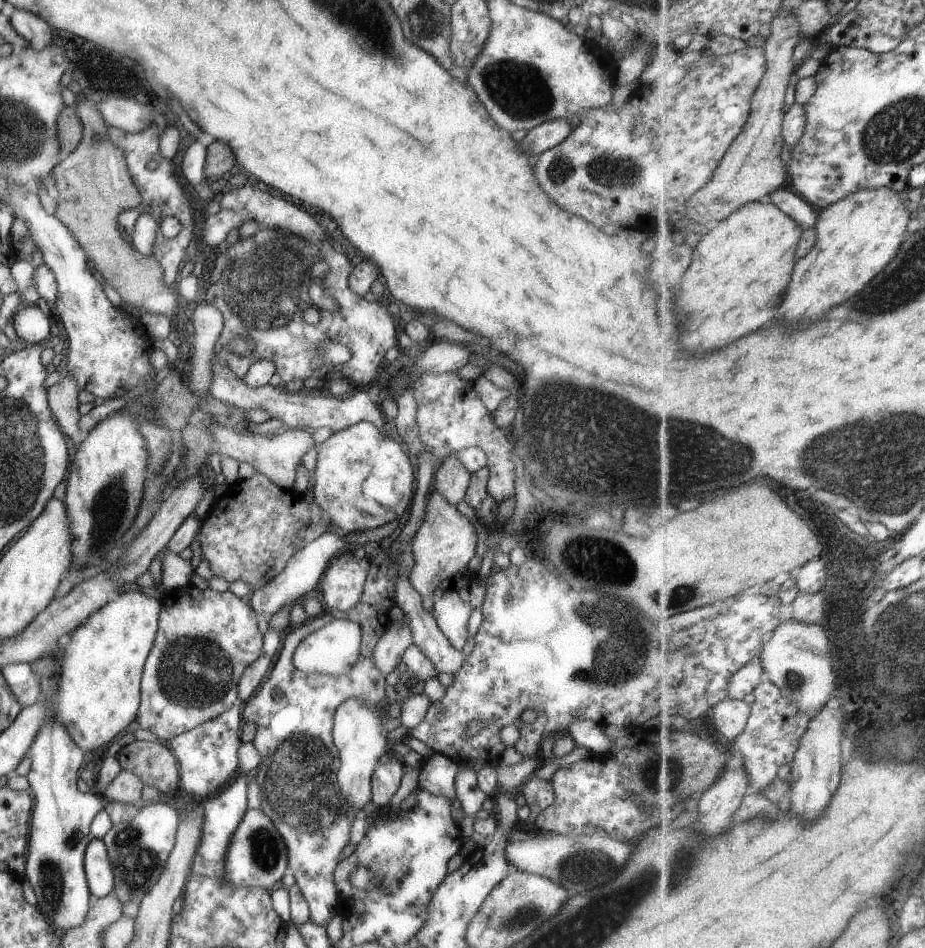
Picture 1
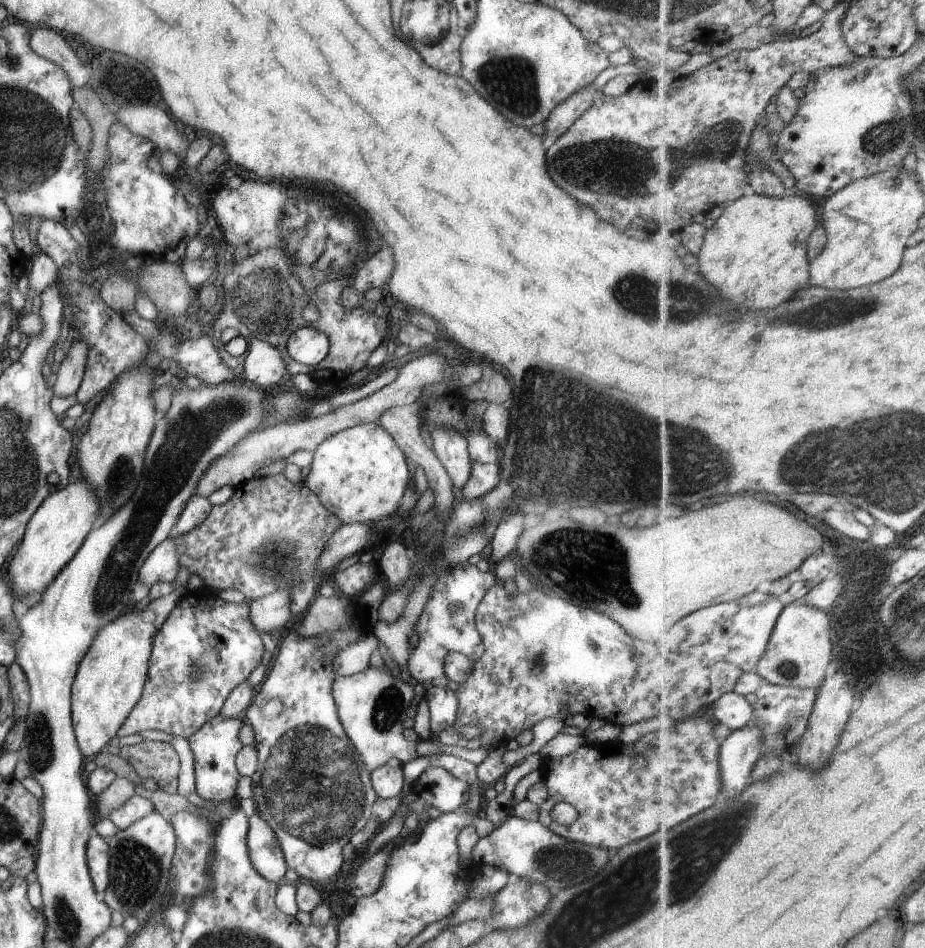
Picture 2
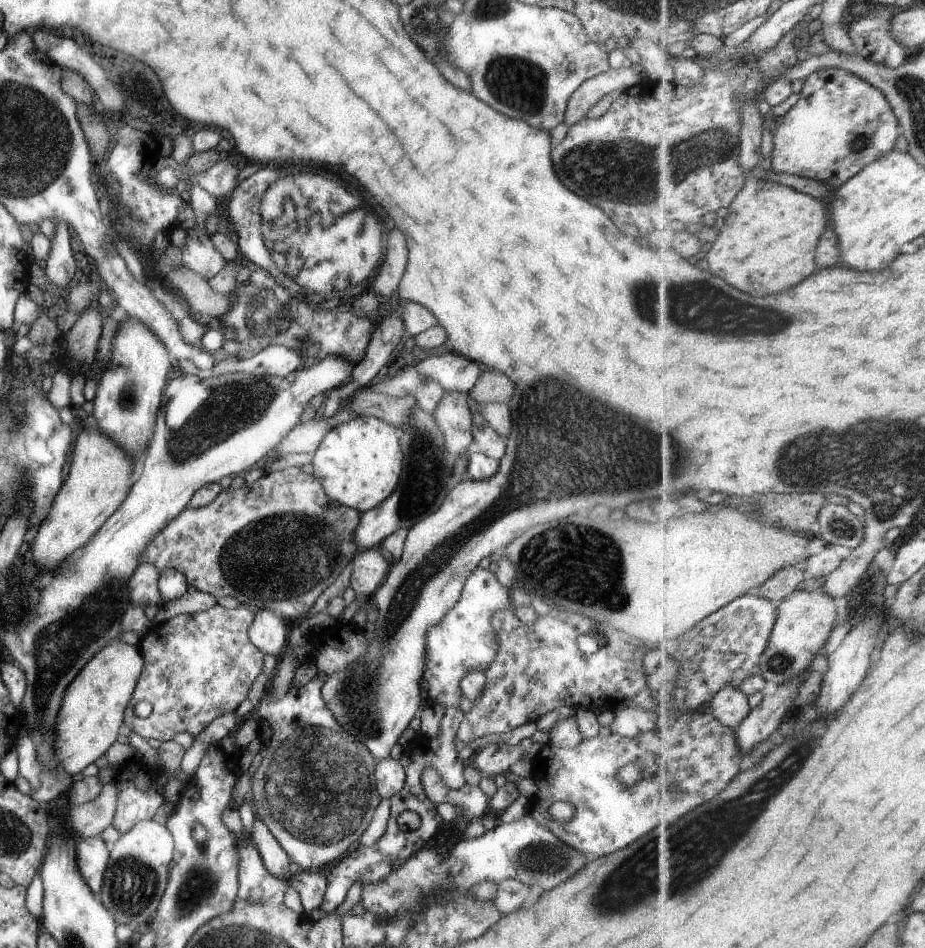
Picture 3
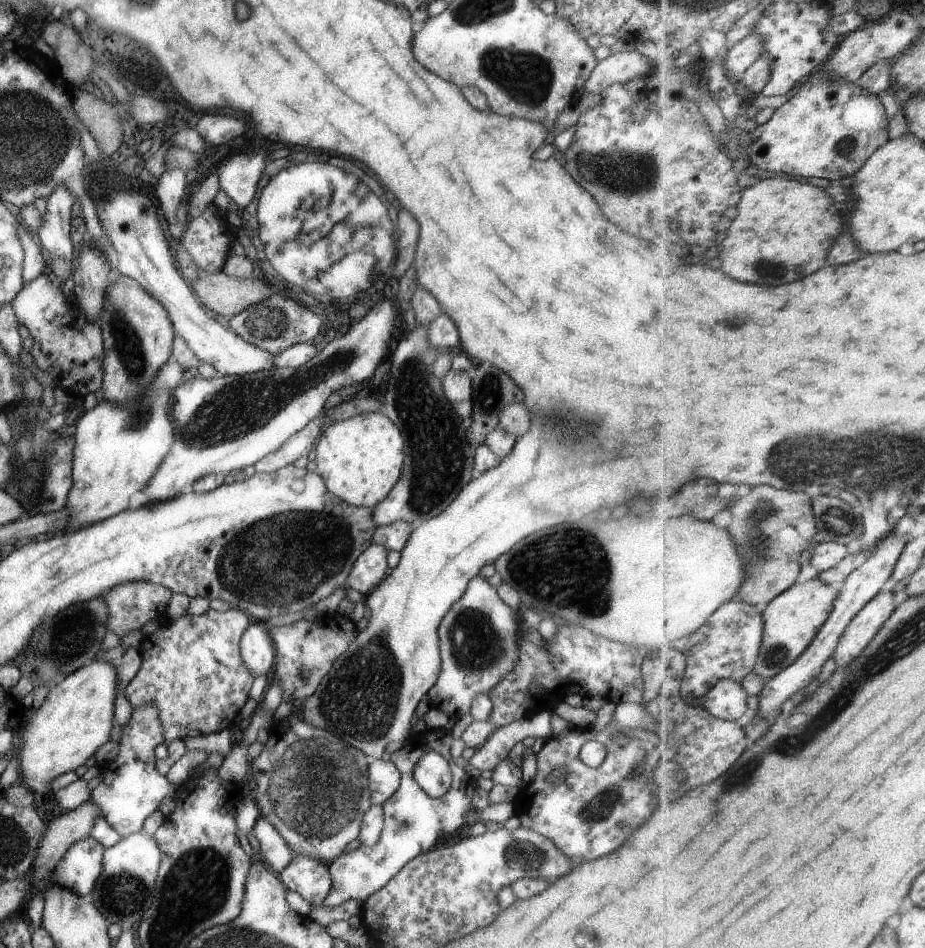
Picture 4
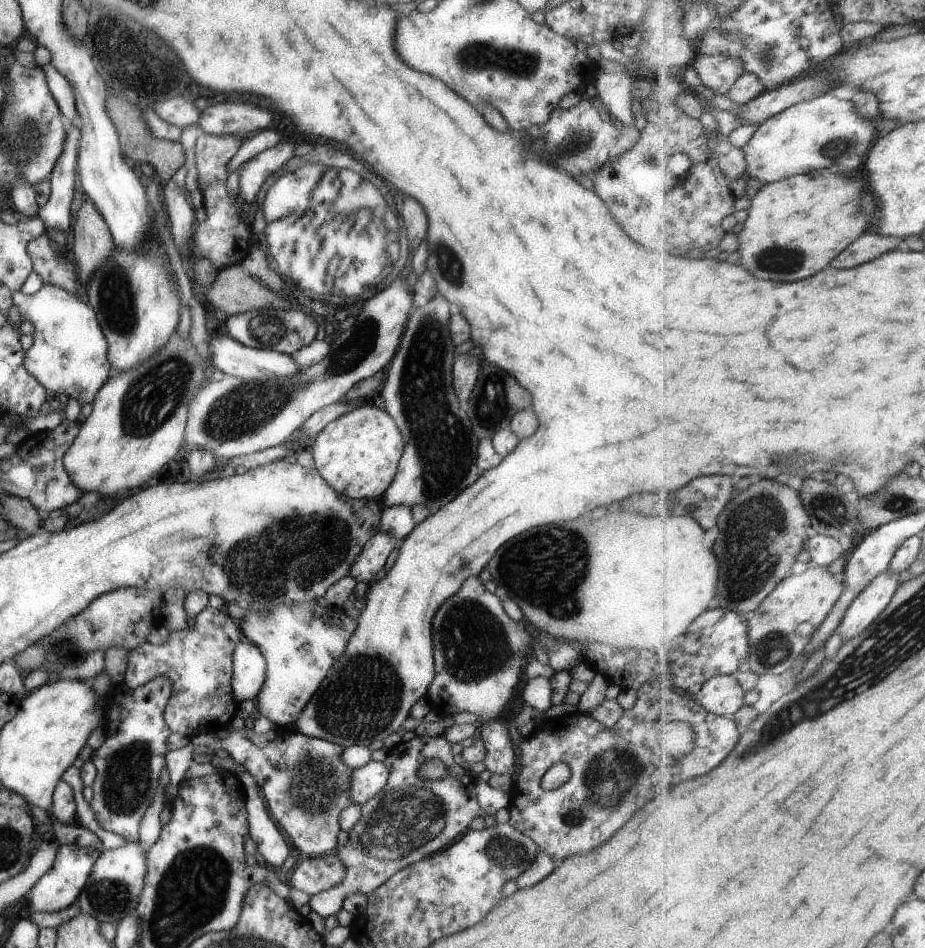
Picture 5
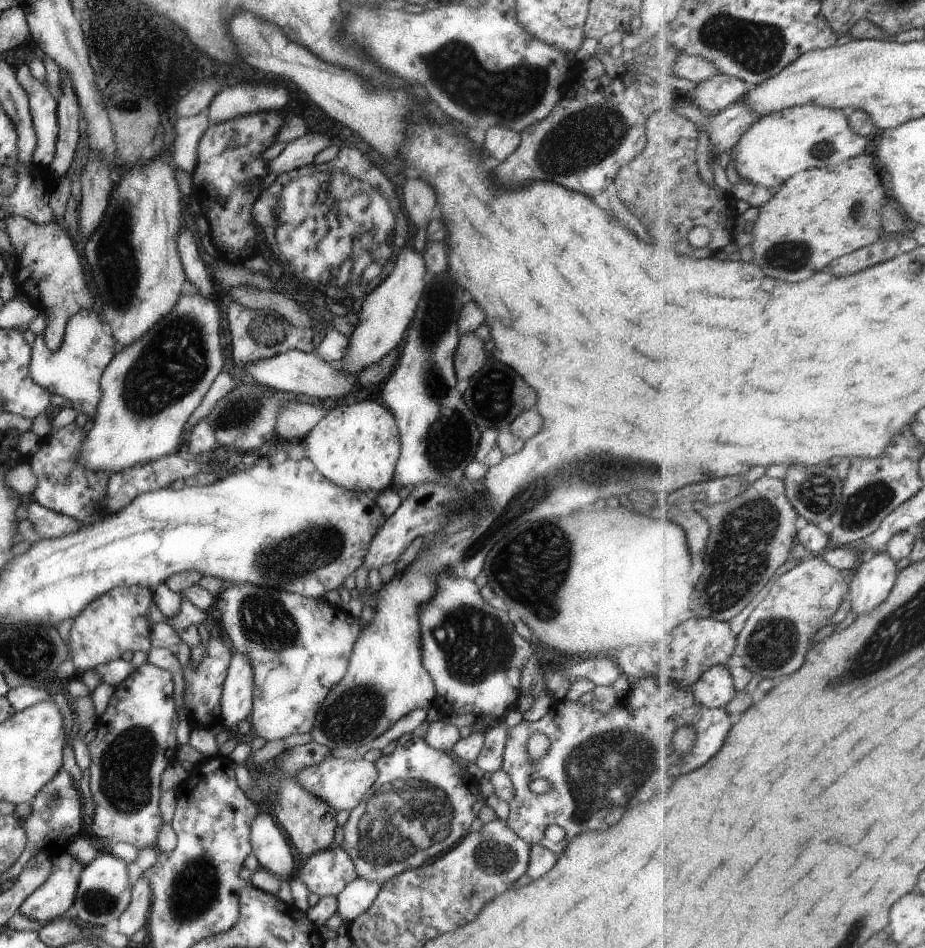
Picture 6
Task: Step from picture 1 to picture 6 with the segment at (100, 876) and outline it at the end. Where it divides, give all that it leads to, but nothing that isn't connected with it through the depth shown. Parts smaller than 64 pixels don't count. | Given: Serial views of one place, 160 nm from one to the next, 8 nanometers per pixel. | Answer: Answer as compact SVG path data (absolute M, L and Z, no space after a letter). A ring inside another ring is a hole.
M65 852L51 857L51 872L47 880L43 881L25 900L17 907L16 912L34 921L46 923L62 914L73 904L77 881L83 866L75 858Z

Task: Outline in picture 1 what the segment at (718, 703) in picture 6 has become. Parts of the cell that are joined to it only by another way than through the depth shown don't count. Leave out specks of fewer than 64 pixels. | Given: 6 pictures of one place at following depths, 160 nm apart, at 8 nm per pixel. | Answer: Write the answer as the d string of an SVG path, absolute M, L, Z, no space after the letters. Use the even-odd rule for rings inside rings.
M728 697L712 708L713 724L730 742L740 737L752 713L752 705Z

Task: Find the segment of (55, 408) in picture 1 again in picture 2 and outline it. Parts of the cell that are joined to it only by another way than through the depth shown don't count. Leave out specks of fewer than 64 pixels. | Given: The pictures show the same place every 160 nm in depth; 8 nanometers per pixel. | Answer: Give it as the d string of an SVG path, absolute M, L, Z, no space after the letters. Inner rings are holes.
M77 338L63 356L57 368L57 380L50 388L55 404L67 399L68 396L74 396L79 389L85 367L85 354L85 342Z

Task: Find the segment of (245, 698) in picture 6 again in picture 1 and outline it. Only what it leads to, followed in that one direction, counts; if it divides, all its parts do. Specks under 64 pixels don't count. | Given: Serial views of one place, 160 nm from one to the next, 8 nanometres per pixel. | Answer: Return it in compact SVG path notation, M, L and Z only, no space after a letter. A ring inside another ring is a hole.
M341 530L325 531L301 550L295 552L293 556L285 563L285 568L277 573L265 586L251 591L247 597L248 604L257 615L269 617L277 612L284 604L289 602L300 602L303 596L311 589L316 589L319 579L321 579L327 565L343 552L347 552L344 541L345 533Z

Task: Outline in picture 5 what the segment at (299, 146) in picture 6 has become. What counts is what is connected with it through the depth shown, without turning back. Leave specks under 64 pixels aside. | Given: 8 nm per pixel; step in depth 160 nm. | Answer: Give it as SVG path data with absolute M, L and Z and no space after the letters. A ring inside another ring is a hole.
M279 142L241 164L236 198L244 204L244 209L254 202L256 193L265 178L273 174L277 168L285 167L287 160L293 156L293 150L295 150L293 142Z

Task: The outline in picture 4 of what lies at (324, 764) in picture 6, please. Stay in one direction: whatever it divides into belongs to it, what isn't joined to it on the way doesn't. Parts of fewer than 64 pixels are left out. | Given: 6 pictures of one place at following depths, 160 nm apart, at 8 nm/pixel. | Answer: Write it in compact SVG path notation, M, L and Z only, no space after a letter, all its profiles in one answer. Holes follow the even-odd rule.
M374 760L368 766L369 788L371 788L371 805L381 805L399 786L401 774L387 760Z

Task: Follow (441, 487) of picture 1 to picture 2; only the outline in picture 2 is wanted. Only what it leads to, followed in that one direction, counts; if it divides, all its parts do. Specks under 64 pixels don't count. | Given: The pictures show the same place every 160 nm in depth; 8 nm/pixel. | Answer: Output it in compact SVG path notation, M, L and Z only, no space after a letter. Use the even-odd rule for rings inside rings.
M447 428L430 430L433 452L439 463L445 468L455 494L467 482L471 472L471 463L467 453L465 436Z

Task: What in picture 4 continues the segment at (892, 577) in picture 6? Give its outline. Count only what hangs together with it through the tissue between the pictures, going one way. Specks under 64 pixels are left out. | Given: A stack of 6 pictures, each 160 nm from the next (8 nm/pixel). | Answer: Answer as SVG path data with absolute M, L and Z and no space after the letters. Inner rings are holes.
M892 591L877 593L877 596L874 596L863 610L854 616L833 656L838 666L845 667L857 656L861 656L861 652L869 646L873 636L877 636L879 628L891 619L899 599L900 596Z

